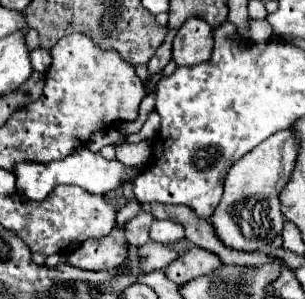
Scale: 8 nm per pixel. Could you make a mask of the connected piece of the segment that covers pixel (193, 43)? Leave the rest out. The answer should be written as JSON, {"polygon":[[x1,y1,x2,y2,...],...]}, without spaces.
{"polygon":[[188,18,172,42,172,60,176,66,200,64,212,54,212,28,200,18]]}

